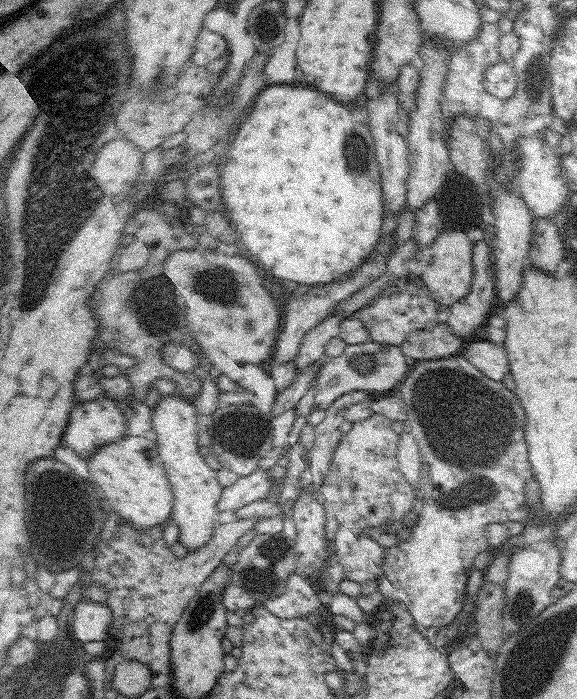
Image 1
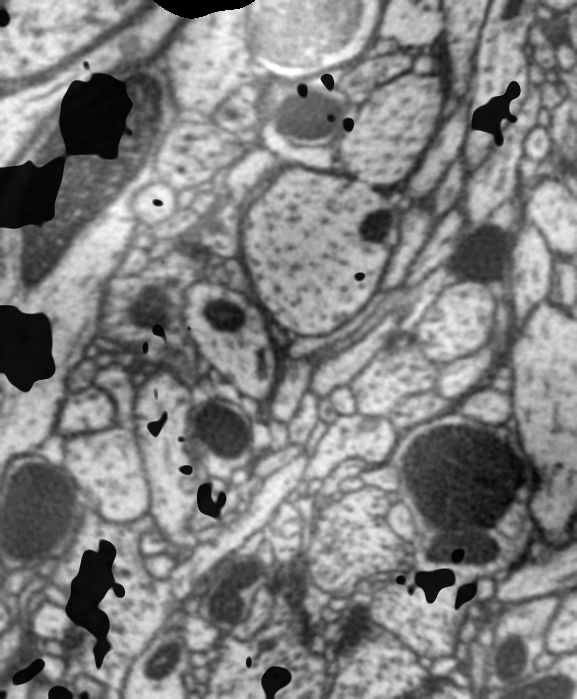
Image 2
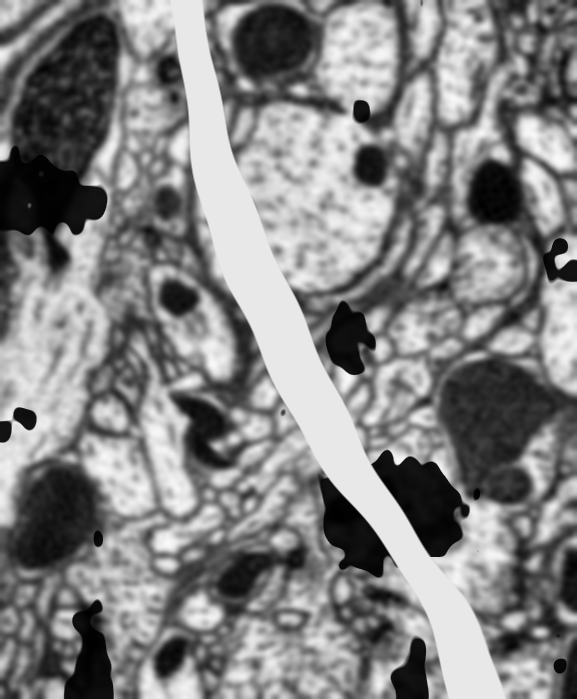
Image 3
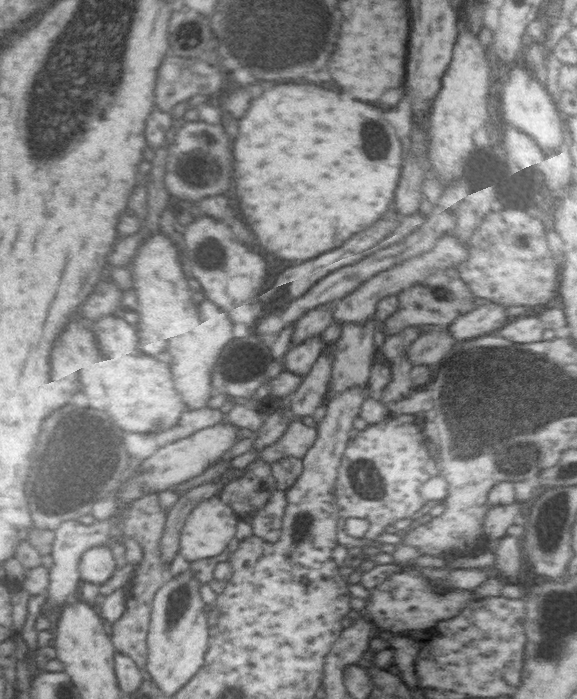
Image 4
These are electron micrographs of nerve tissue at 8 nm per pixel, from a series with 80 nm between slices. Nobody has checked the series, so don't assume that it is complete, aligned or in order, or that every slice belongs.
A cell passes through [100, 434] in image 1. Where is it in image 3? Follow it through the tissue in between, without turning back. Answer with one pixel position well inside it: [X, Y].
[110, 413]

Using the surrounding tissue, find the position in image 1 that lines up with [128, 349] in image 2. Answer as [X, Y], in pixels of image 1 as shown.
[138, 356]

